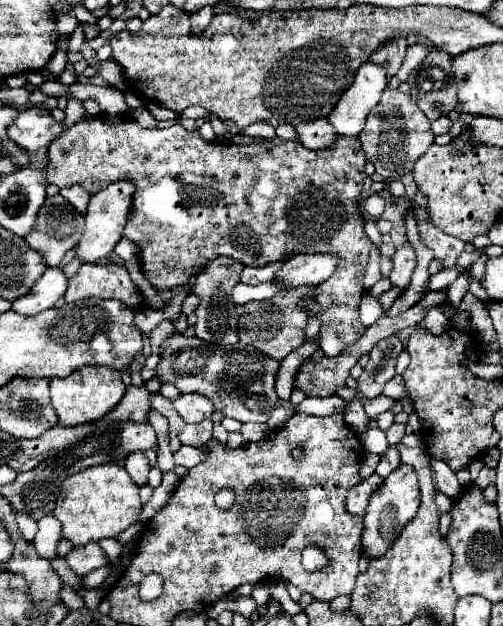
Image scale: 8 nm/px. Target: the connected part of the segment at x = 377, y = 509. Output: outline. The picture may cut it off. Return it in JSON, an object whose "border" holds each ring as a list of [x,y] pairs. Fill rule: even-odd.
{"border":[[[401,465],[397,471],[393,471],[379,485],[379,491],[375,491],[371,495],[371,499],[369,499],[367,513],[363,517],[365,529],[363,529],[363,543],[361,543],[363,549],[367,551],[367,555],[375,557],[375,555],[385,553],[385,549],[389,549],[389,545],[393,545],[393,541],[397,539],[397,533],[401,533],[401,529],[405,527],[405,523],[415,517],[417,509],[419,509],[417,473],[409,465]]]}

